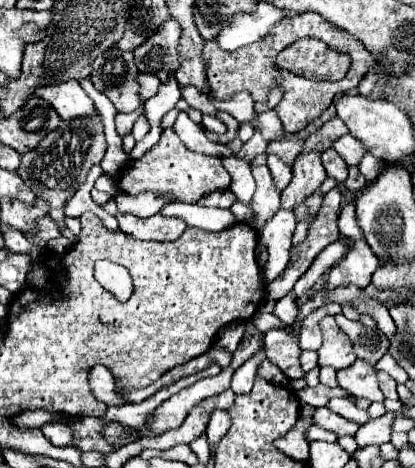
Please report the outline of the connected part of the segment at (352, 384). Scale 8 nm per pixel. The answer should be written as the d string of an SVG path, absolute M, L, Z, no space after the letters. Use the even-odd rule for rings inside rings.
M356 360L350 368L340 370L338 384L356 398L366 398L370 402L384 402L384 394L378 388L376 372L364 360Z

